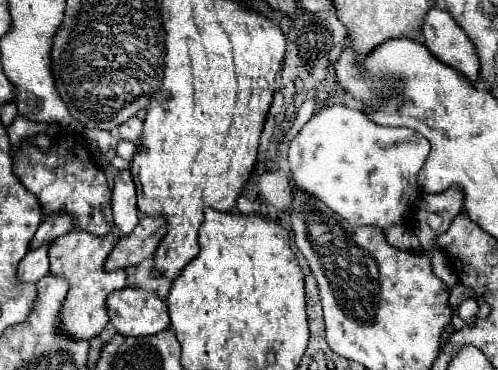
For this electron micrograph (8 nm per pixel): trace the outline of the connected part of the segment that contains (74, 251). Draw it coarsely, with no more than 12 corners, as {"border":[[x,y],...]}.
{"border":[[69,231],[49,245],[49,273],[69,291],[59,331],[89,341],[109,321],[105,299],[125,287],[103,269],[117,237]]}

